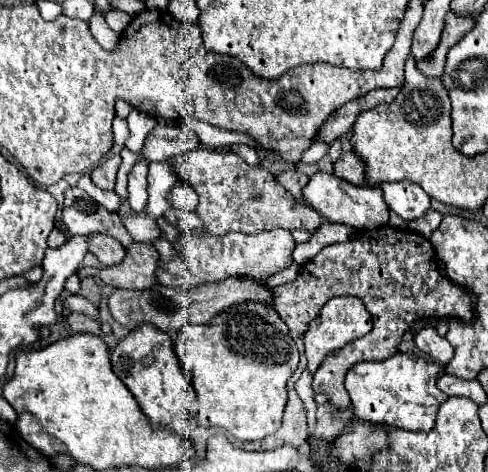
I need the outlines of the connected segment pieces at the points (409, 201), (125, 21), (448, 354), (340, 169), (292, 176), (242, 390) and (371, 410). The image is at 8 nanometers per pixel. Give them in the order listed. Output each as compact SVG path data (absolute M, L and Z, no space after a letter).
M408 180L404 182L384 182L382 184L384 202L390 210L394 210L402 220L410 222L426 214L430 208L430 198L424 190Z
M114 10L114 12L110 12L108 16L106 16L106 24L120 36L122 32L124 32L124 28L130 24L130 16L128 14L124 14L124 12L120 12L120 10Z
M426 326L416 336L416 346L422 354L432 358L438 364L448 364L452 360L452 346L446 338L438 336L438 332L432 326Z
M346 152L334 162L334 174L356 186L368 184L368 180L364 180L364 162L360 162L354 152Z
M284 170L284 172L278 172L276 174L276 180L296 198L296 200L302 200L302 188L306 186L308 182L308 176L300 170Z
M254 302L232 306L208 324L182 326L173 342L180 362L196 388L194 418L200 426L220 426L238 440L262 440L280 428L286 406L286 382L298 366L298 348L288 332L288 326L280 320L276 310Z
M394 354L382 362L360 362L354 364L346 374L346 390L354 404L354 414L360 420L384 422L404 430L428 432L434 426L436 412L440 404L448 398L436 382L444 374L444 366L422 362L420 358L410 358L410 354Z

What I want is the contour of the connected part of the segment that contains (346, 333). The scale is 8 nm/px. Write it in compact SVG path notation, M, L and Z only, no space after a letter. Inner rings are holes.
M336 296L324 308L320 314L310 322L308 332L304 334L304 346L306 346L306 358L308 358L308 370L314 374L318 366L322 364L324 356L342 348L348 342L354 342L362 336L366 336L372 330L372 316L364 308L362 300L356 296Z

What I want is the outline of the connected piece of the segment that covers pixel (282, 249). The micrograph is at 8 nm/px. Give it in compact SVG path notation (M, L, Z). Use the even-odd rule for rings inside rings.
M196 230L188 236L180 234L174 242L176 256L188 264L190 274L200 282L222 282L228 276L236 274L248 274L250 278L264 282L272 274L284 270L292 263L292 253L296 242L288 230L264 230L258 234L240 234L230 232L224 236L214 236L202 230Z

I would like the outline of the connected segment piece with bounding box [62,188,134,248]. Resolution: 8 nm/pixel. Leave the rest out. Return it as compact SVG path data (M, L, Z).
M68 188L64 192L62 222L70 234L108 234L124 248L134 242L120 216L116 212L108 212L80 188Z

